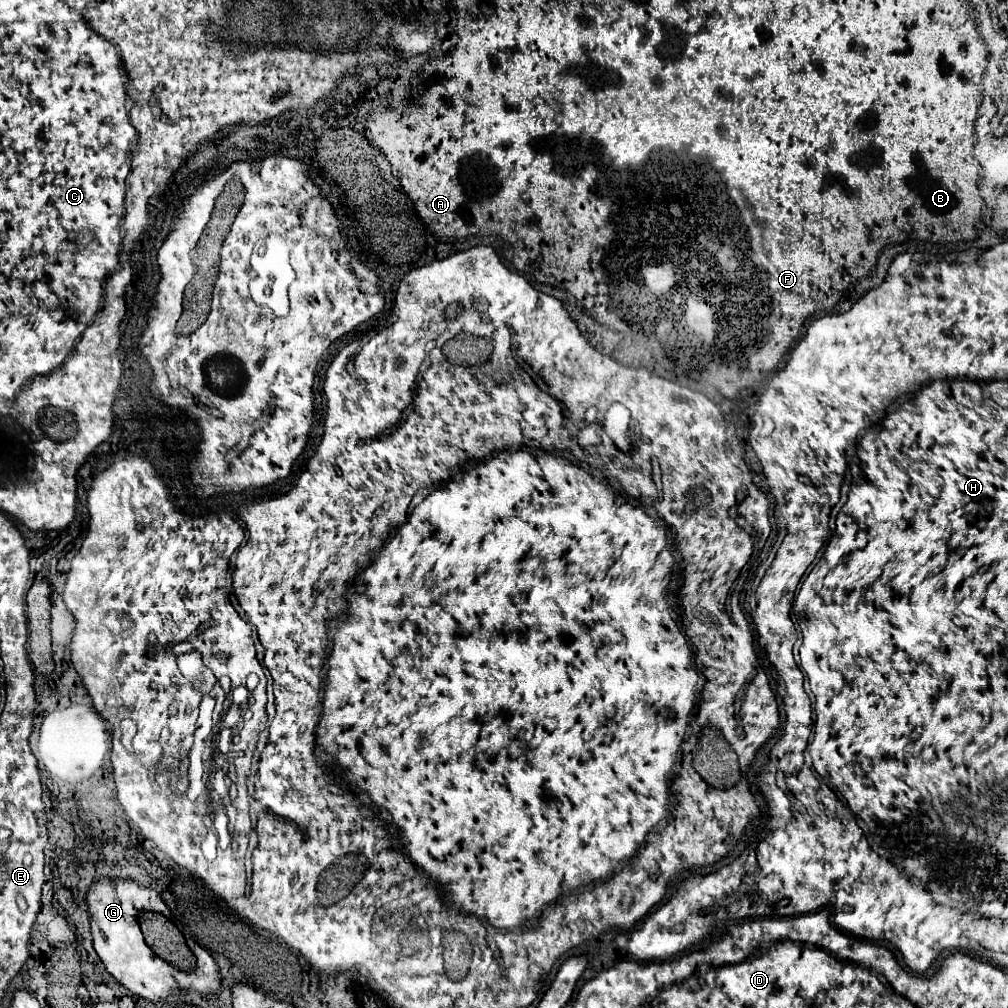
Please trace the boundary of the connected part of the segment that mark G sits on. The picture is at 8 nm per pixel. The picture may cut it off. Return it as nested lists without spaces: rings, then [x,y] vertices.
[[[101,877],[101,879],[93,881],[93,885],[89,887],[85,903],[87,903],[89,919],[91,919],[93,947],[99,955],[99,959],[103,961],[105,969],[131,993],[135,993],[143,999],[151,999],[155,1003],[163,1003],[169,997],[169,993],[175,991],[177,987],[193,989],[199,993],[215,993],[219,989],[219,971],[217,971],[215,959],[209,955],[207,949],[197,945],[197,941],[187,931],[185,931],[187,945],[193,951],[193,955],[197,957],[195,969],[189,969],[189,971],[175,969],[175,965],[163,961],[143,941],[143,933],[141,933],[139,921],[137,921],[139,911],[159,911],[159,913],[165,913],[167,917],[171,917],[169,907],[163,903],[163,899],[159,897],[159,893],[155,889],[139,885],[131,879]]]

